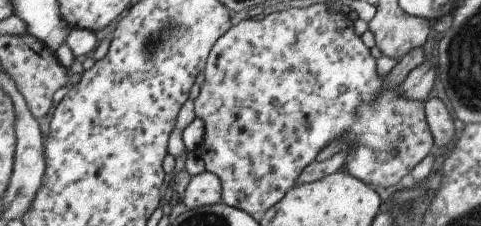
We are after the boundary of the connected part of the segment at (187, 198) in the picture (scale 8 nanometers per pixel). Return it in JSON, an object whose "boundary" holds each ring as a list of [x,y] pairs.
{"boundary":[[[205,170],[188,182],[183,192],[181,206],[188,209],[209,207],[220,202],[220,197],[221,184],[218,177]]]}

